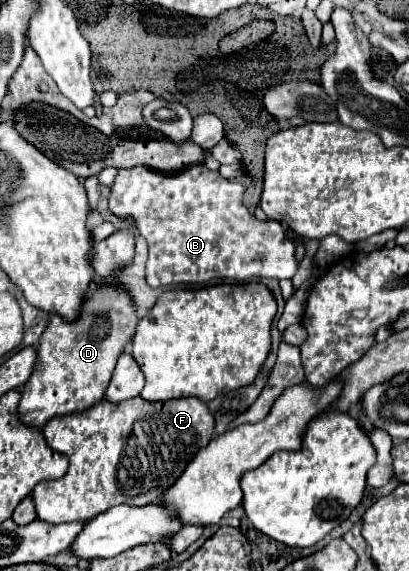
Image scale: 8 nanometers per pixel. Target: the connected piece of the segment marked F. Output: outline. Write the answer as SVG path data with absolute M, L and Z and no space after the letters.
M139 396L121 404L109 404L101 400L81 414L57 416L43 426L47 446L69 458L69 470L63 478L51 480L49 484L37 484L33 490L33 504L37 518L49 524L61 522L85 522L93 516L119 506L147 506L161 500L161 494L173 486L183 470L195 458L197 450L207 446L215 432L215 418L207 404L201 400L169 400L169 404L149 404Z

